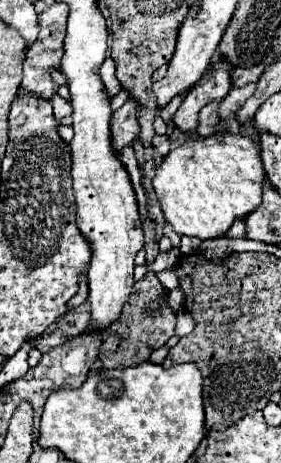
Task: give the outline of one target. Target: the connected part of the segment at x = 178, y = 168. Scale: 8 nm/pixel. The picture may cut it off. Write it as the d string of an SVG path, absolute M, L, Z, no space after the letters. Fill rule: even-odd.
M225 133L223 137L189 137L183 145L171 149L161 165L155 165L151 185L165 221L173 225L175 233L215 239L231 227L233 219L249 215L261 203L263 175L259 145L251 137Z

